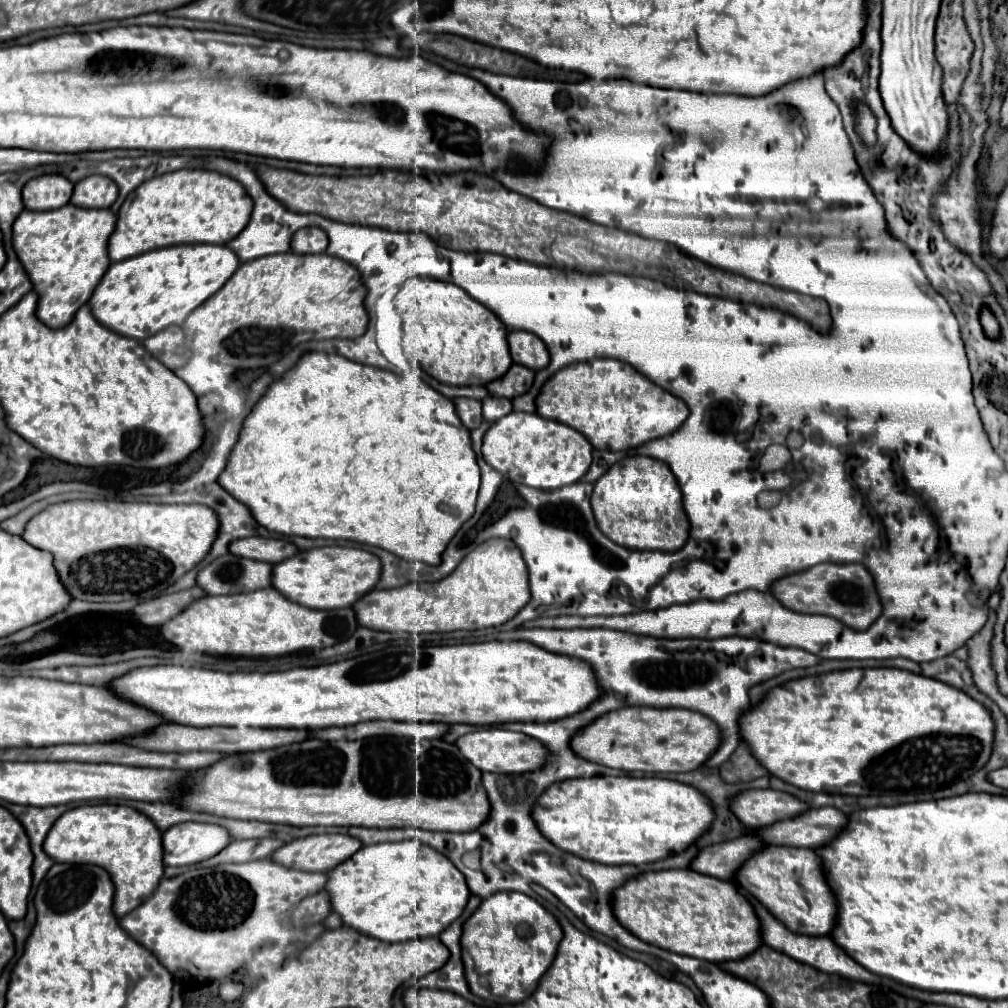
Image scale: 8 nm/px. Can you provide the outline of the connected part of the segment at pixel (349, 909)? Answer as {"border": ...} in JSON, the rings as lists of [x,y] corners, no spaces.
{"border":[[[420,841],[364,845],[328,873],[328,893],[344,925],[388,943],[440,935],[462,915],[470,897],[454,863]]]}

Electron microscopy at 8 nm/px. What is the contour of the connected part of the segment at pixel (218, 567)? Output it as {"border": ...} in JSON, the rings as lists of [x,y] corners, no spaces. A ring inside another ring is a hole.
{"border":[[[228,553],[224,557],[218,557],[216,561],[212,561],[208,567],[204,567],[198,573],[196,581],[208,595],[234,595],[234,593],[258,591],[258,589],[272,587],[272,565],[262,563],[262,561],[234,557],[232,553]]]}

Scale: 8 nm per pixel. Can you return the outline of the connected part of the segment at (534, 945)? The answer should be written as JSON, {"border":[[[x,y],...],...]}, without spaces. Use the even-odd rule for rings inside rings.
{"border":[[[500,891],[484,899],[482,905],[464,923],[464,933],[462,933],[462,959],[472,993],[482,999],[494,999],[494,1003],[498,1005],[520,1003],[528,999],[536,991],[540,977],[552,965],[560,939],[562,939],[560,923],[536,899],[516,891]]]}

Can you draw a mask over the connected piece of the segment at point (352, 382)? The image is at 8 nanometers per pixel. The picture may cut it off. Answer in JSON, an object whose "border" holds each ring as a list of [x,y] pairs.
{"border":[[[306,353],[300,361],[276,383],[268,387],[264,397],[254,405],[252,413],[246,417],[240,439],[230,453],[228,465],[222,471],[218,483],[238,501],[250,507],[254,519],[264,525],[268,531],[282,535],[300,535],[300,537],[324,537],[324,539],[348,539],[356,543],[376,545],[386,549],[406,561],[422,561],[428,565],[440,565],[442,551],[456,535],[456,531],[466,523],[476,509],[476,495],[480,489],[480,467],[476,463],[476,453],[472,449],[470,431],[462,425],[456,415],[454,403],[434,391],[420,377],[402,377],[392,371],[382,371],[378,367],[366,367],[362,363],[350,361],[342,355],[330,353]]]}

